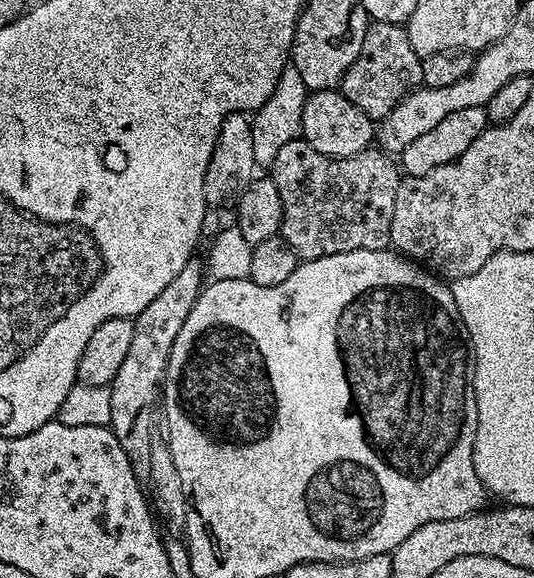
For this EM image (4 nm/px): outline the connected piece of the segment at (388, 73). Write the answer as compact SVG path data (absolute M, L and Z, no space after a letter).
M373 21L363 39L363 51L359 51L359 59L343 75L339 92L374 123L380 122L399 101L421 85L421 58L415 47L411 47L409 30L404 24Z

